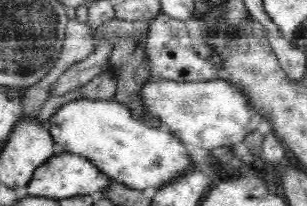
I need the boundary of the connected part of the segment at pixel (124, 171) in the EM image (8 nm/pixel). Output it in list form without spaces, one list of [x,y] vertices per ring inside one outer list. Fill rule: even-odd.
[[[115,99],[72,100],[50,117],[48,132],[55,142],[56,154],[67,152],[88,158],[112,182],[130,189],[162,189],[184,177],[194,164],[176,135],[163,127],[151,127]]]

